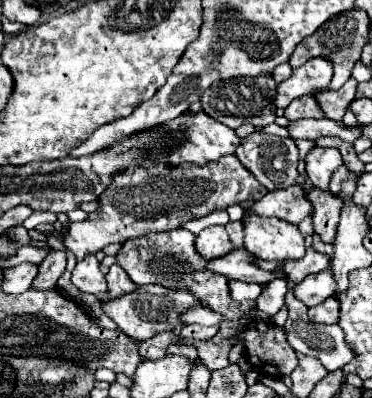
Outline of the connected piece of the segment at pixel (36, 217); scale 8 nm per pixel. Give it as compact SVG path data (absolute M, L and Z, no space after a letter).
M32 212L32 214L22 222L22 226L24 226L26 230L32 230L32 228L36 228L40 222L56 222L56 214L52 214L52 212Z

